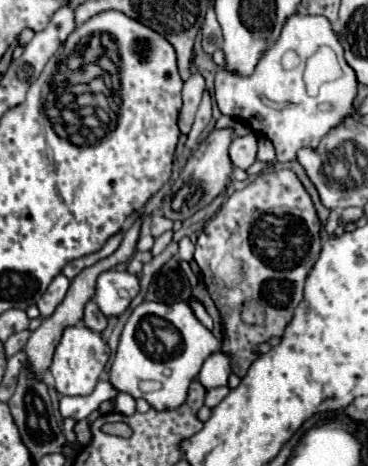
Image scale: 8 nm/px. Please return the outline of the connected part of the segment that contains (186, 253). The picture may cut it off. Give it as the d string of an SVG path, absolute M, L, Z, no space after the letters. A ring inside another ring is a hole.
M184 237L178 243L178 256L180 260L191 262L195 251L195 244L189 237Z

